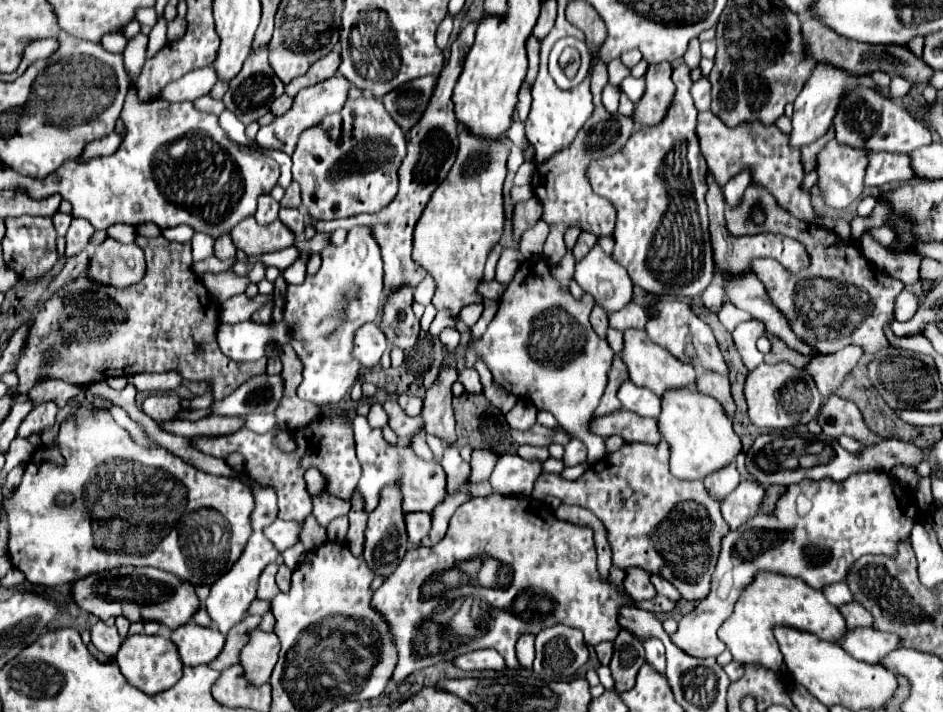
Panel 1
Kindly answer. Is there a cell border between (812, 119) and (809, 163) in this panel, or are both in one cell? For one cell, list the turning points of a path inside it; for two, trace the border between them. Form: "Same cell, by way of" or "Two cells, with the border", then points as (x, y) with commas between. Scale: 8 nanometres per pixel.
Two cells, with the border (800, 150), (802, 147), (808, 146), (817, 141), (818, 139), (821, 139), (823, 136), (825, 136), (825, 134), (828, 132), (831, 126)

